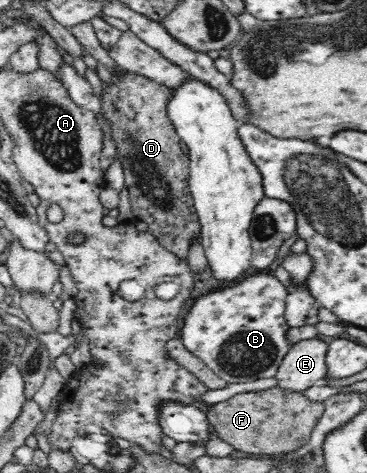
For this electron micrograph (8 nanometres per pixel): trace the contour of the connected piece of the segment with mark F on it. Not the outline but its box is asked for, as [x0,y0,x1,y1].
[206,387,324,454]

